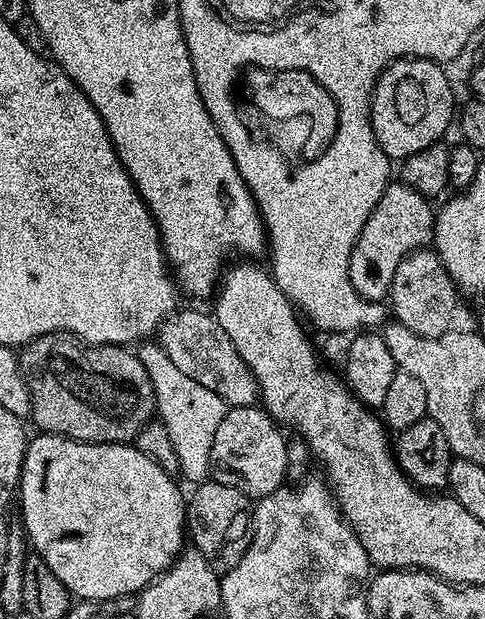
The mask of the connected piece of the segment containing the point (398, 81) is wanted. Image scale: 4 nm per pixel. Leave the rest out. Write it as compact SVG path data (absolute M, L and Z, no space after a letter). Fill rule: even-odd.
M406 58L396 60L382 70L373 88L373 101L369 107L369 117L375 138L379 146L388 154L390 161L404 162L411 154L419 154L419 150L427 150L427 146L438 143L441 136L455 120L455 99L451 86L445 77L445 69L435 60L415 60Z

